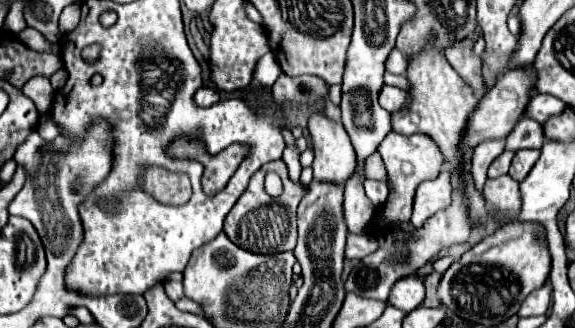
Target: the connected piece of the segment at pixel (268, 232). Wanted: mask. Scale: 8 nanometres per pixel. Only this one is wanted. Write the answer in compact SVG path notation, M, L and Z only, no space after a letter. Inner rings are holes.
M274 160L270 164L264 164L256 176L250 180L250 188L246 188L246 192L242 194L242 198L238 200L238 204L234 204L234 208L230 210L230 216L226 216L226 224L224 224L224 232L226 236L238 244L244 250L252 250L256 254L278 254L284 250L294 250L296 246L296 208L300 204L300 200L306 196L308 186L304 186L302 182L292 182L288 178L288 170L286 164L282 160ZM268 172L276 172L282 178L284 190L278 198L272 198L266 194L264 190L264 176Z

